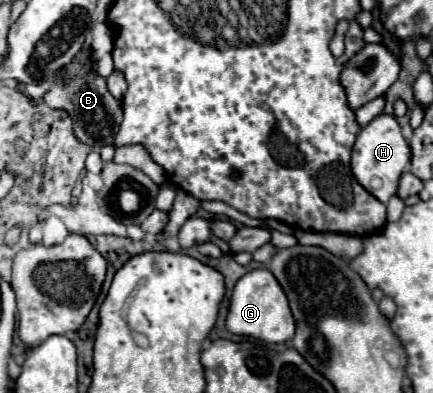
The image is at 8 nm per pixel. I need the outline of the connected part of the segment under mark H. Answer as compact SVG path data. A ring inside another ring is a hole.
M377 115L371 123L367 123L361 131L359 137L353 145L353 159L351 159L351 169L357 181L371 193L375 195L381 203L387 203L391 195L397 193L399 177L407 169L411 161L411 149L407 145L407 139L401 133L399 123L395 121L393 115ZM373 179L379 179L381 185L371 185Z

